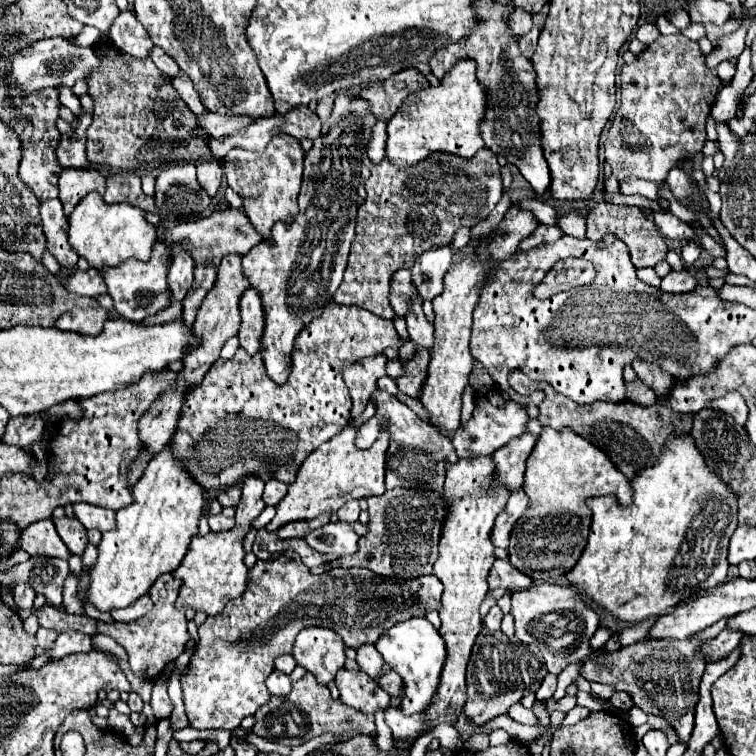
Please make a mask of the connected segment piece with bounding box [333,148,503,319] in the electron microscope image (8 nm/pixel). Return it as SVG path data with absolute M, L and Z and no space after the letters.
M483 148L473 158L461 158L445 152L429 154L425 162L417 162L417 166L409 166L409 170L397 170L389 158L383 158L379 164L365 160L365 166L371 170L371 176L365 182L367 198L365 204L359 206L357 236L351 246L343 282L333 294L333 302L359 306L379 317L393 319L395 313L389 301L390 279L393 274L401 268L411 268L421 252L449 244L457 228L465 224L463 220L473 220L473 226L477 226L491 214L503 194L499 162L491 150Z

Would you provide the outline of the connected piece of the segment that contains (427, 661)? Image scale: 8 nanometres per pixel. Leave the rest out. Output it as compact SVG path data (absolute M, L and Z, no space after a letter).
M409 618L407 622L399 622L379 638L375 648L381 652L387 666L397 672L405 684L405 692L399 702L401 714L409 716L415 712L425 712L429 702L433 702L433 694L437 694L441 670L447 658L445 640L439 636L433 624L427 618Z

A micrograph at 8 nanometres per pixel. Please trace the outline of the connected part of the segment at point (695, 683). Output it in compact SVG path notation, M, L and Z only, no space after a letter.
M691 638L681 642L639 640L637 644L621 648L607 656L597 656L597 652L593 652L581 668L581 676L589 682L609 684L615 690L631 694L635 706L639 706L647 714L665 718L675 728L679 742L687 744L693 730L693 710L699 700L699 680L705 670L705 660L697 654L699 646L701 644L691 642Z

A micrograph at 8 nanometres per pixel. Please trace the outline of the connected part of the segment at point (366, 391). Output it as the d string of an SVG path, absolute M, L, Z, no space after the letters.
M379 354L379 356L363 358L361 362L343 370L343 380L353 400L353 406L351 406L353 420L363 414L373 390L377 388L377 380L385 376L385 368L387 368L387 358L385 354Z

